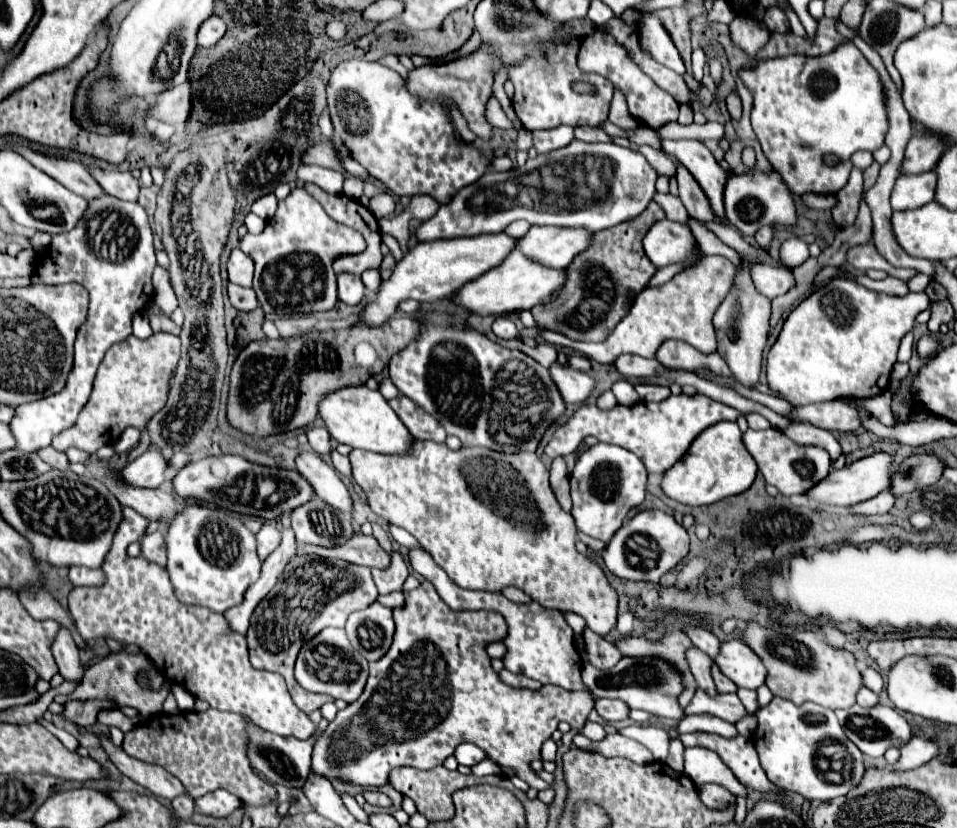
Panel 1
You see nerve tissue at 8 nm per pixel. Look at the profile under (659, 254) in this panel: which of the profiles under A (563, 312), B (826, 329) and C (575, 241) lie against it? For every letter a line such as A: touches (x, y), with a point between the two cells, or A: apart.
A: touches (643, 246)
B: apart
C: apart

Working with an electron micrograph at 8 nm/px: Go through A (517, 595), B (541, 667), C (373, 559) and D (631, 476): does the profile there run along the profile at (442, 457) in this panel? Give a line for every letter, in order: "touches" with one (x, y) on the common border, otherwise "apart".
A: touches (518, 588)
B: touches (450, 578)
C: apart
D: touches (573, 520)

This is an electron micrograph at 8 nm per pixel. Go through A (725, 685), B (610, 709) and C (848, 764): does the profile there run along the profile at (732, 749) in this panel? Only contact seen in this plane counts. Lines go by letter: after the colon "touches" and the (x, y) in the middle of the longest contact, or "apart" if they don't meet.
A: apart
B: apart
C: touches (762, 767)

